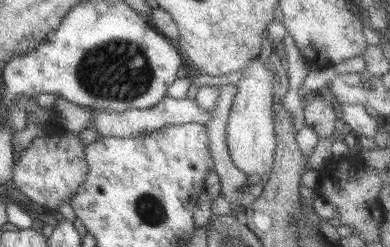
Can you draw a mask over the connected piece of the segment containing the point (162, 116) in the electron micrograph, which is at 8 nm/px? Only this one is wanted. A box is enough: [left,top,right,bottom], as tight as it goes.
[87,97,211,138]

